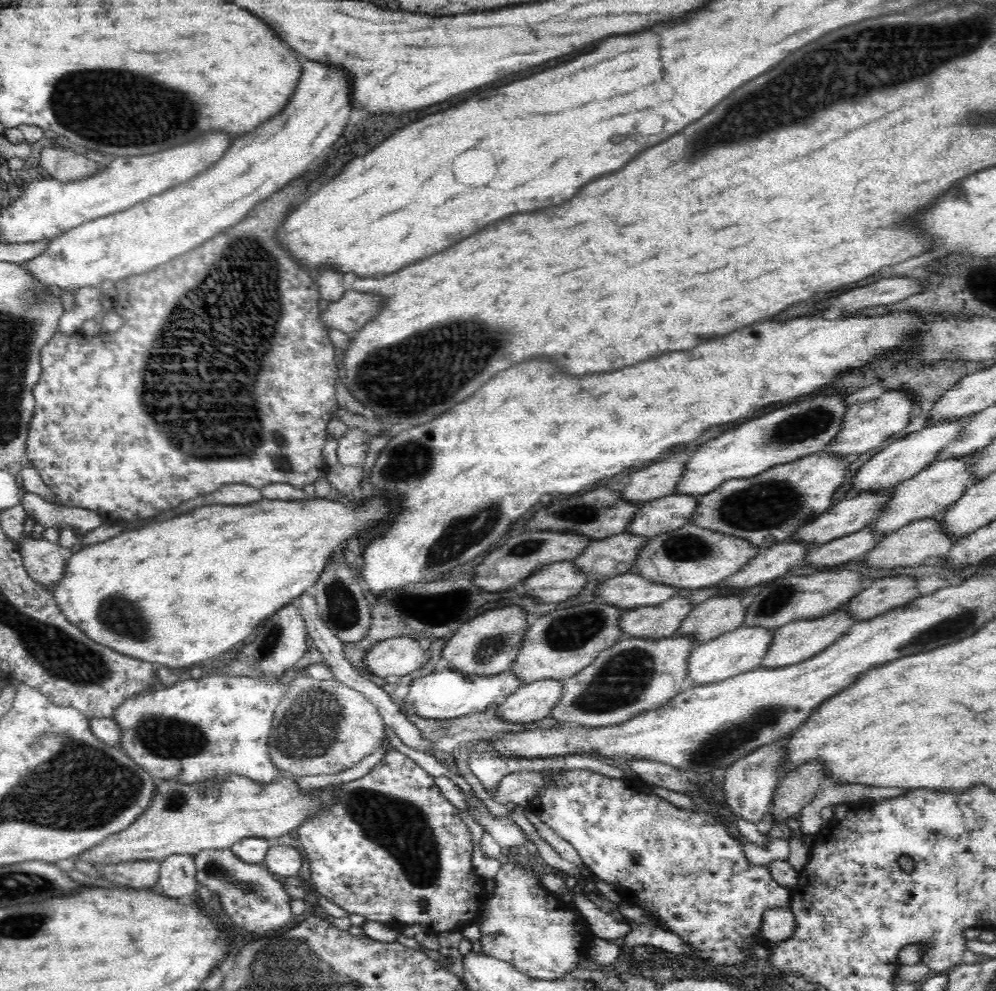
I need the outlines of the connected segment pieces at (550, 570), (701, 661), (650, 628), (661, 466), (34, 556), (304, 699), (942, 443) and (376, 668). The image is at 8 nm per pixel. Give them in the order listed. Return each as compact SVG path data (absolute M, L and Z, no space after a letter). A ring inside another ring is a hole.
M572 561L554 562L523 581L526 596L544 604L556 604L576 596L588 582Z
M742 626L734 631L717 636L714 640L706 642L706 644L696 645L687 660L687 677L692 680L693 685L714 684L759 668L773 640L775 630Z
M674 596L656 606L624 610L620 629L629 637L662 639L676 635L694 605L682 596Z
M691 452L638 468L630 474L631 480L622 490L622 499L642 505L675 494L690 455Z
M31 534L22 536L17 546L30 578L50 591L58 584L58 580L62 580L66 563L74 555L74 550L80 551L80 544L72 546L70 550L64 550L59 544L42 537L34 539Z
M300 673L284 688L268 737L274 766L288 774L338 774L381 749L385 722L378 709L361 693L336 679L318 680Z
M972 416L960 418L960 420L942 420L936 424L926 425L922 430L910 433L904 438L894 441L890 446L883 448L870 460L865 462L853 476L852 496L866 492L878 493L885 489L893 489L900 482L909 480L928 465L932 464L937 454L952 440L958 436L964 423Z
M407 635L377 642L363 656L363 662L368 674L384 678L417 671L430 657L419 637Z

